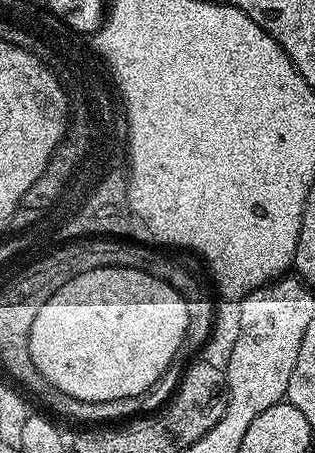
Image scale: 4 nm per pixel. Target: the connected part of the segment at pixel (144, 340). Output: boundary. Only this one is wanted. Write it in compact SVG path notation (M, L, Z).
M112 265L99 270L87 271L77 278L71 278L63 287L46 297L37 307L35 323L31 323L29 332L29 361L37 368L41 378L63 395L71 395L80 401L122 401L128 397L138 397L147 392L154 383L169 369L172 361L178 360L177 352L187 341L189 331L189 305L179 291L171 288L166 281L155 279L149 273L138 269L124 269L122 265Z

